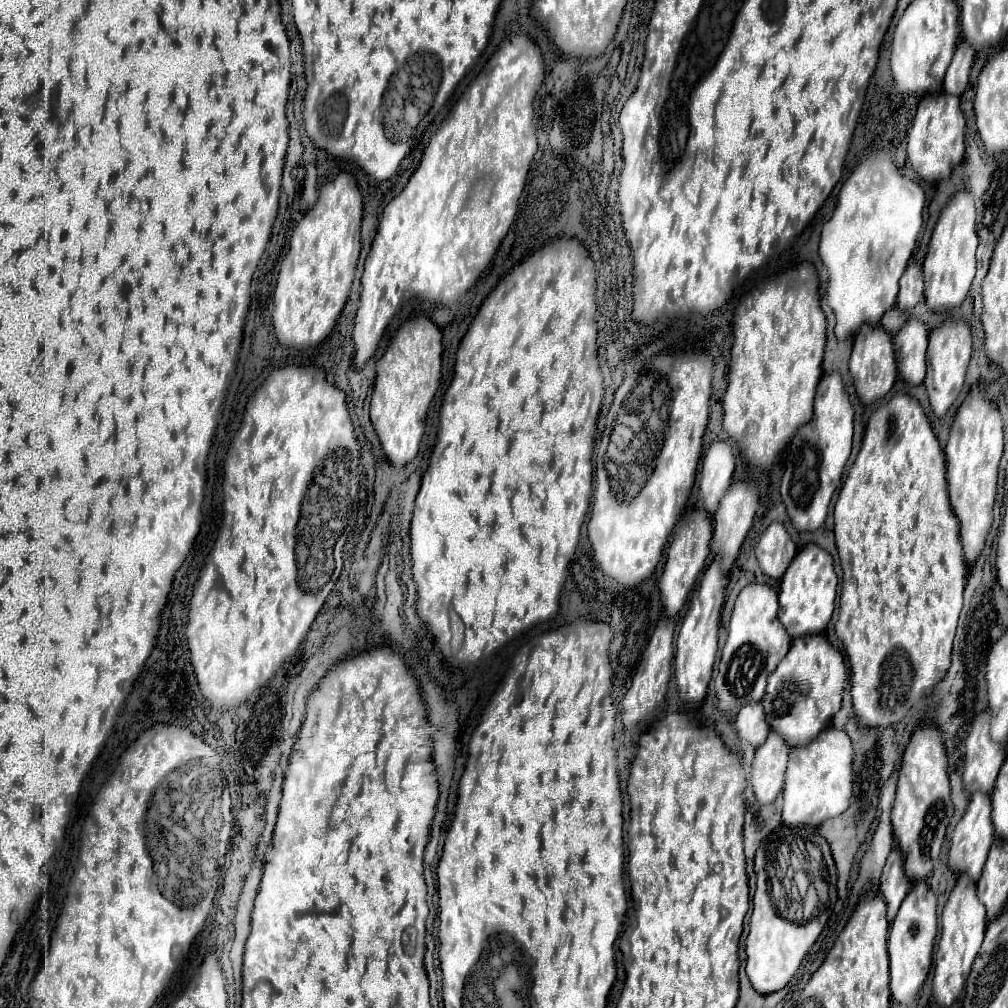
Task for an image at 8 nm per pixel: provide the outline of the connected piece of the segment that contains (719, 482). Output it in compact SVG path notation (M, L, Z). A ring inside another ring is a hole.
M714 440L702 460L700 472L700 496L698 506L716 512L720 498L732 482L732 474L736 468L732 446L724 440Z

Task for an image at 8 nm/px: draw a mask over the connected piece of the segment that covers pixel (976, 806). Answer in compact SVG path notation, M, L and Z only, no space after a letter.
M974 792L970 796L970 804L962 816L962 820L956 824L954 834L952 834L952 846L950 846L950 868L954 872L964 872L972 880L980 878L982 866L986 862L988 850L994 842L994 826L990 820L990 794L984 792Z

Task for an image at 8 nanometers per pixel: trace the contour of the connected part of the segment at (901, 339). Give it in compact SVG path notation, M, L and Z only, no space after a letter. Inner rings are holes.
M908 318L900 332L894 336L896 362L900 378L908 384L922 384L926 376L926 346L928 328L920 318Z

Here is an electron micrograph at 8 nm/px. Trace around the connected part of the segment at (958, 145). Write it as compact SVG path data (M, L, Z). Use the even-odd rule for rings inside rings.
M946 92L924 96L918 104L914 124L908 132L906 152L914 172L930 182L948 178L952 168L958 166L964 156L964 128L966 128L966 120L964 114L960 112L958 96L950 96Z

